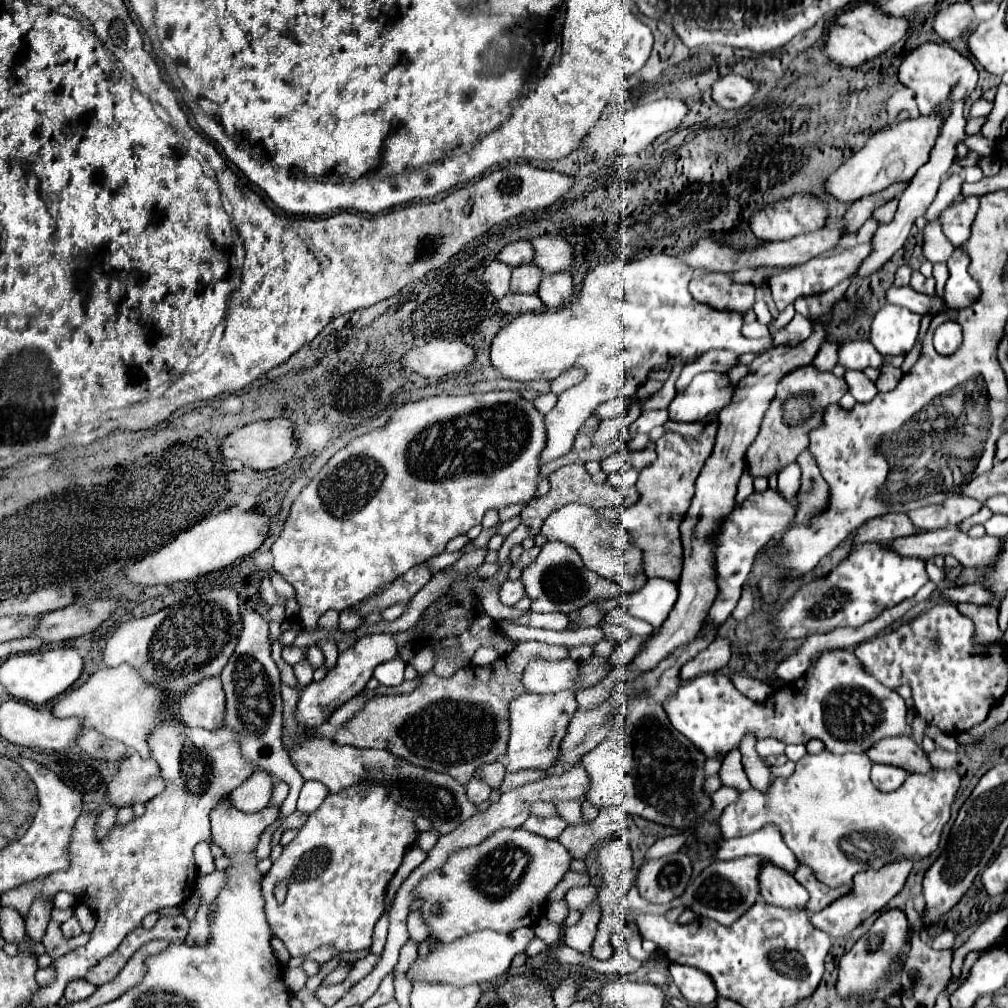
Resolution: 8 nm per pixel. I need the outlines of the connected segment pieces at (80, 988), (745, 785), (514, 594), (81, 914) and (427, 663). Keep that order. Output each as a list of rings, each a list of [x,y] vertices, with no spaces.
[[[77,978],[77,980],[73,980],[73,982],[67,984],[65,998],[67,998],[67,1002],[77,1002],[77,1000],[85,1000],[93,992],[95,992],[95,986],[93,984],[89,984],[87,980]]]
[[[733,750],[727,760],[723,762],[721,770],[719,770],[719,778],[721,778],[721,784],[727,786],[727,788],[737,788],[737,790],[749,790],[751,784],[743,772],[743,766],[741,766],[741,754],[739,750]]]
[[[507,580],[499,590],[499,598],[505,606],[517,604],[523,596],[525,596],[525,588],[523,588],[521,580]]]
[[[83,904],[73,908],[73,918],[81,924],[83,932],[91,932],[93,926],[95,926],[95,914],[87,906],[83,906]]]
[[[422,647],[419,650],[411,660],[411,664],[417,670],[418,674],[422,675],[433,669],[435,654],[430,647]]]

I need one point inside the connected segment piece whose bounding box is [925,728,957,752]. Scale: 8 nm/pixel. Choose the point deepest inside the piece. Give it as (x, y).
(946, 741)

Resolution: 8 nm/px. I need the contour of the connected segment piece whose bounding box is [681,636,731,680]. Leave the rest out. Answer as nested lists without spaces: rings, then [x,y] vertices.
[[[717,636],[703,652],[699,652],[693,660],[689,660],[681,668],[681,678],[689,680],[705,672],[717,672],[727,666],[731,658],[731,640],[727,636]]]

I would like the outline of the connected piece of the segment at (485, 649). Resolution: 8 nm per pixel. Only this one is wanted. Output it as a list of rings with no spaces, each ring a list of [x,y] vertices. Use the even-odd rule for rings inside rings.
[[[481,646],[481,648],[473,654],[471,664],[481,664],[481,666],[485,666],[485,664],[491,664],[493,660],[497,660],[497,658],[499,658],[499,652],[497,652],[493,646]]]

